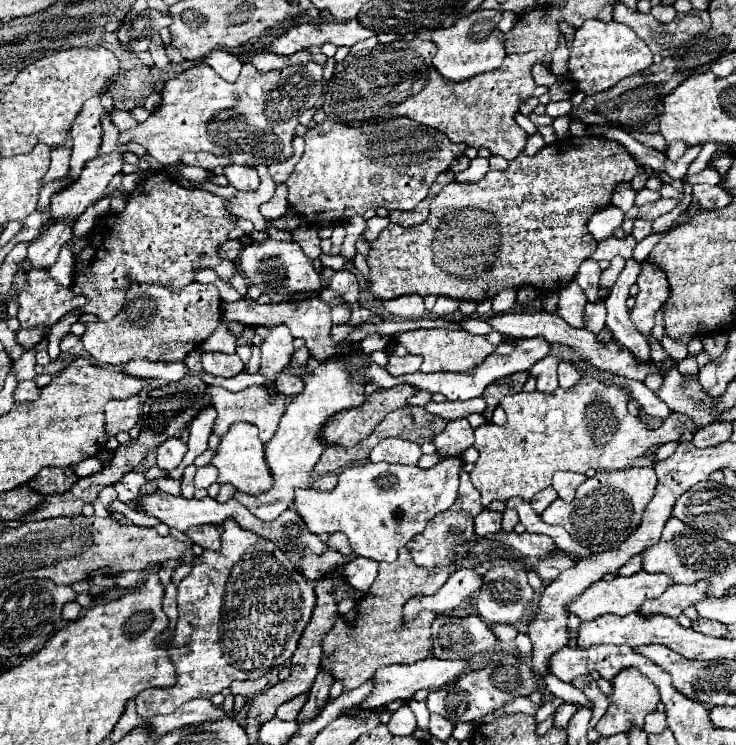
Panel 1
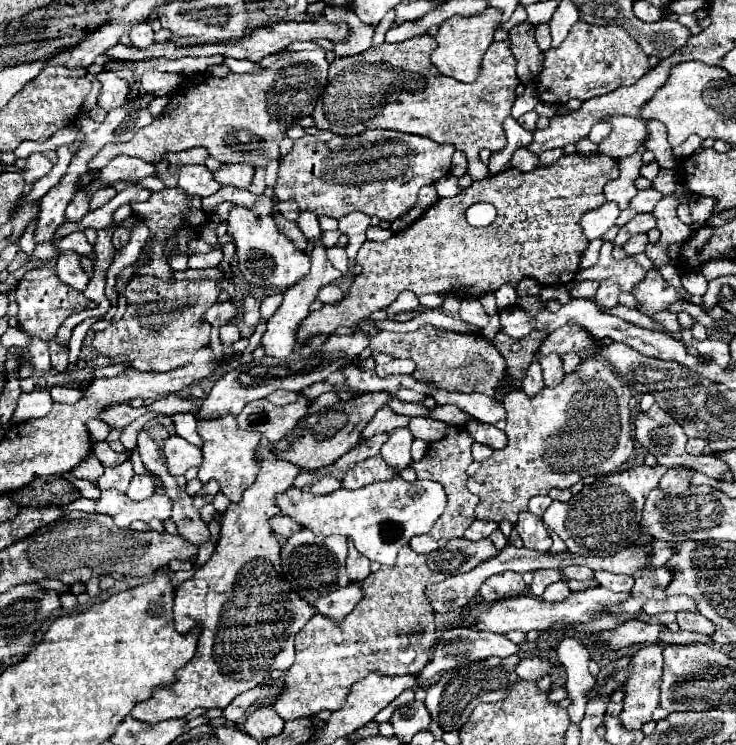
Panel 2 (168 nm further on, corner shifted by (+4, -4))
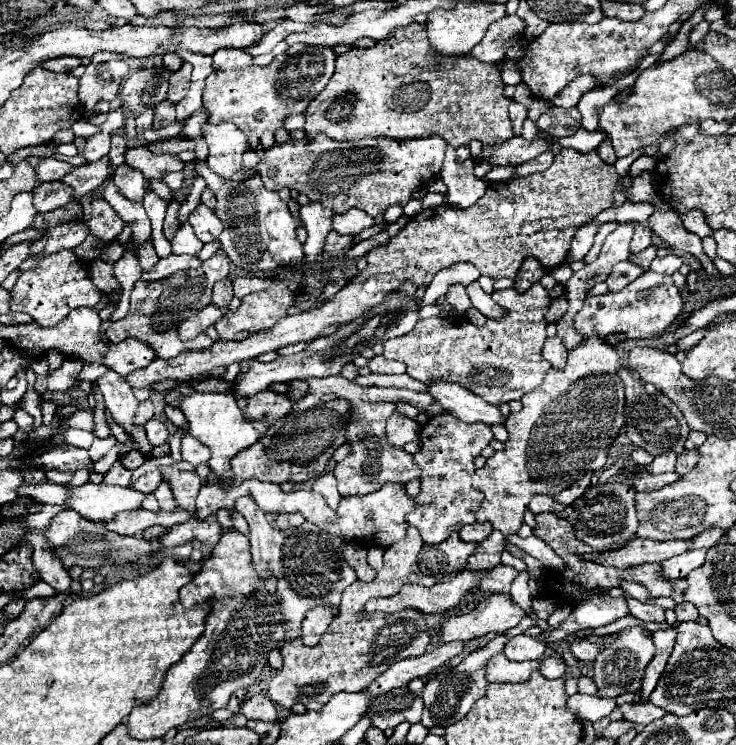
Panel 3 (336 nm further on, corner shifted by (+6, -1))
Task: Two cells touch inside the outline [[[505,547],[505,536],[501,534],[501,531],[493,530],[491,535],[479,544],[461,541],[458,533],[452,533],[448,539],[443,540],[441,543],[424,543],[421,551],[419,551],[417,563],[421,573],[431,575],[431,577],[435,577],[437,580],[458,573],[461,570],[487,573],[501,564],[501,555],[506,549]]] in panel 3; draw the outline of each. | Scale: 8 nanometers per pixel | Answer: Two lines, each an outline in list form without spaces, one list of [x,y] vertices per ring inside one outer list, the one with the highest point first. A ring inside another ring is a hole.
[[[493,530],[491,535],[477,544],[476,550],[468,558],[463,570],[488,572],[501,564],[501,555],[505,548],[505,536],[501,531]]]
[[[452,533],[441,543],[424,543],[417,557],[419,570],[437,580],[458,573],[468,563],[476,547],[476,543],[461,541],[458,533]]]

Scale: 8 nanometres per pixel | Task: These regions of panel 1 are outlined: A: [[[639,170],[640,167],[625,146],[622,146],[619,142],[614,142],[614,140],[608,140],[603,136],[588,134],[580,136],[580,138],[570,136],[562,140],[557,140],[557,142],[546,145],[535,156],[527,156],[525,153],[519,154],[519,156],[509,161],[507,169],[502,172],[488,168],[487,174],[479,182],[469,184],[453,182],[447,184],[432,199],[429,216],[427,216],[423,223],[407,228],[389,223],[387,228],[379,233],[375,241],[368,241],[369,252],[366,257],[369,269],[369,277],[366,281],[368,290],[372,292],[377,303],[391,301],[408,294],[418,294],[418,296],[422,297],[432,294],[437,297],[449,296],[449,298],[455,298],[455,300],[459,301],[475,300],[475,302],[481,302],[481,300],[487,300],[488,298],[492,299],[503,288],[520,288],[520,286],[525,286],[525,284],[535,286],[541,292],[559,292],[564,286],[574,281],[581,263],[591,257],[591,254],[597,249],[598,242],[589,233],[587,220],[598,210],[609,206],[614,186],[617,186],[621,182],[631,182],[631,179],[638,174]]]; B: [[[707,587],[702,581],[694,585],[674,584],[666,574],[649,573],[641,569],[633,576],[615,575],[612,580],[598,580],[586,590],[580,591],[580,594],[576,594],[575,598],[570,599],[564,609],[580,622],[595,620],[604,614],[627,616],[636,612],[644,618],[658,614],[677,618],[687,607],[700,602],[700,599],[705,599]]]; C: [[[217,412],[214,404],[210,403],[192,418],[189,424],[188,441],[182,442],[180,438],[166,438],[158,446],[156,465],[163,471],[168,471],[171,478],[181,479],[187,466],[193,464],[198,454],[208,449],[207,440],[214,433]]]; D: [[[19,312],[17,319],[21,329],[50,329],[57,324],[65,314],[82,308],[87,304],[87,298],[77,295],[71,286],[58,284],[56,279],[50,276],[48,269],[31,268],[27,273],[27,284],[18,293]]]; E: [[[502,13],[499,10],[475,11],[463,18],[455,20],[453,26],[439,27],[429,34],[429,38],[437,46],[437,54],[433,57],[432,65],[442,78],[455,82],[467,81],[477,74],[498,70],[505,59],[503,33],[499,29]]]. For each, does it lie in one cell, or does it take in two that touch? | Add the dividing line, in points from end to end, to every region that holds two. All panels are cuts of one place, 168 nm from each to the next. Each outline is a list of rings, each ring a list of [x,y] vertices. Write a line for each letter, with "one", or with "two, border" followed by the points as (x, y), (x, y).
A: one
B: two, border (673, 584), (669, 585), (657, 596), (647, 599), (637, 611)
C: two, border (186, 443), (187, 450), (182, 459), (175, 467), (168, 471)
D: one
E: one

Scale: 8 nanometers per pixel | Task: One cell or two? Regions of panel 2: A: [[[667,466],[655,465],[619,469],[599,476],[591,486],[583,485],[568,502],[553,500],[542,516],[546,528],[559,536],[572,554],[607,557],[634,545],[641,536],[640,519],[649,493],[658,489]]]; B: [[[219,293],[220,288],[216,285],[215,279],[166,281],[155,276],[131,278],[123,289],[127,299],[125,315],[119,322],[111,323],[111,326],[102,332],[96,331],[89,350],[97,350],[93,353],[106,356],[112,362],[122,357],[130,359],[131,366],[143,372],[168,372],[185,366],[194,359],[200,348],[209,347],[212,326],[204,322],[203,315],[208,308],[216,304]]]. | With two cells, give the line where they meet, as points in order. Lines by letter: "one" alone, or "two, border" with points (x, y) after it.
A: one
B: one

